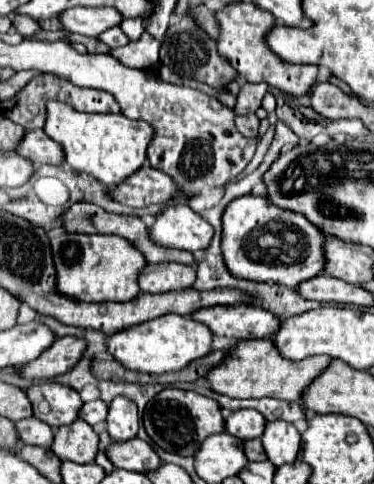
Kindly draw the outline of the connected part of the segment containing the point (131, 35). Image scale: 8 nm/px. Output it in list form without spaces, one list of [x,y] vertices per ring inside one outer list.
[[[125,20],[123,22],[123,26],[121,26],[121,30],[125,32],[125,36],[131,40],[131,42],[135,42],[135,40],[139,40],[139,36],[143,34],[143,20]]]

